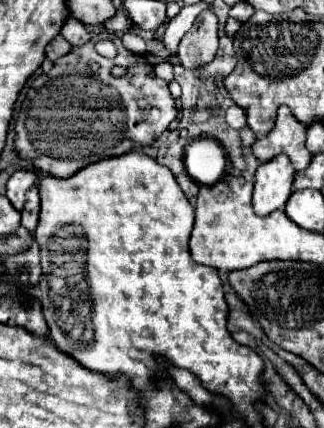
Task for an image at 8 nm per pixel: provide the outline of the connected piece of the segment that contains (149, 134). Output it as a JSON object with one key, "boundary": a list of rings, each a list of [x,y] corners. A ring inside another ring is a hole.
{"boundary":[[[100,33],[94,35],[84,47],[72,47],[72,51],[64,57],[60,57],[50,73],[42,73],[38,79],[34,79],[32,87],[28,89],[28,95],[22,103],[20,115],[16,119],[16,153],[22,159],[32,159],[34,167],[44,171],[52,177],[70,177],[82,167],[88,167],[90,163],[96,163],[100,159],[110,159],[128,153],[134,145],[152,145],[154,139],[158,139],[174,121],[178,115],[176,101],[172,99],[168,91],[168,83],[158,79],[154,75],[154,67],[148,63],[144,55],[136,55],[128,51],[120,37],[114,33]],[[102,39],[114,41],[118,47],[118,55],[114,59],[106,59],[98,55],[94,45]],[[88,61],[98,61],[100,75],[94,75],[94,71],[88,69]],[[114,65],[120,65],[126,69],[122,77],[112,77],[110,69]]]}

